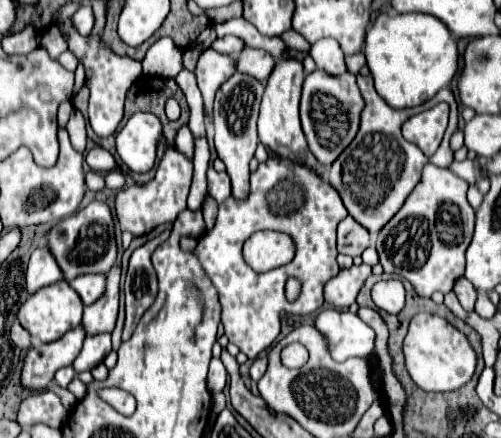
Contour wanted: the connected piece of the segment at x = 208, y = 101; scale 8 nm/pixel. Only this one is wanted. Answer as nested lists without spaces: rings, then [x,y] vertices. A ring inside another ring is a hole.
[[[208,48],[196,66],[196,78],[198,88],[204,98],[204,114],[206,115],[206,129],[213,130],[212,115],[213,102],[216,90],[232,76],[236,74],[236,58],[228,54],[220,54],[212,48]]]

